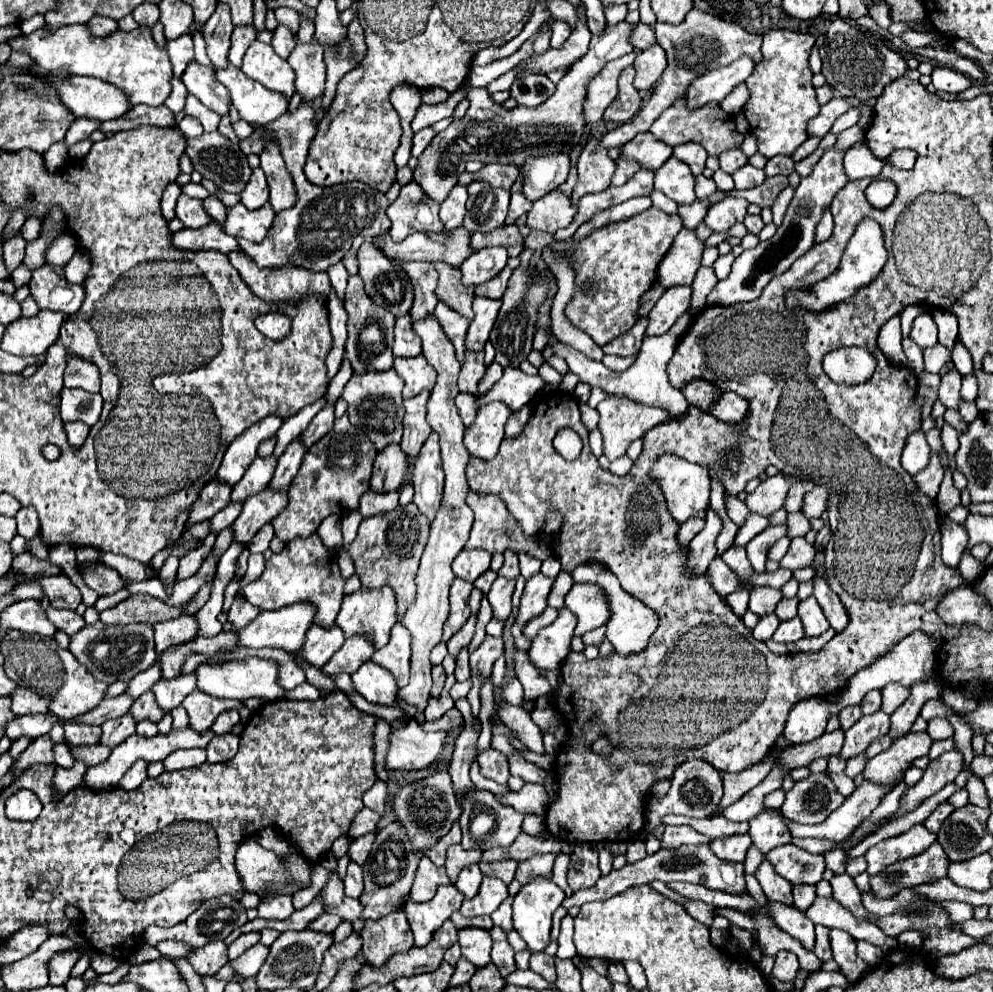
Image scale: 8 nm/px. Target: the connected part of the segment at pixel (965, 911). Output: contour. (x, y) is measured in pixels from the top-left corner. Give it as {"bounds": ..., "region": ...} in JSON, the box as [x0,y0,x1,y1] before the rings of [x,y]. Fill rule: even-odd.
{"bounds":[941,902,973,922],"region":[[[941,902],[941,906],[949,912],[951,920],[955,922],[965,922],[965,920],[971,920],[973,918],[973,906],[965,904],[965,902]]]}

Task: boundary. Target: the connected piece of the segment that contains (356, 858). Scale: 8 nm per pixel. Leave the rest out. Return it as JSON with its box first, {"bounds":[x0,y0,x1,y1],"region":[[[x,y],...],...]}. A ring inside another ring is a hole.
{"bounds":[347,834,375,864],"region":[[[367,834],[367,836],[359,838],[359,840],[351,840],[349,852],[347,852],[349,858],[353,862],[357,862],[357,864],[363,864],[367,860],[367,856],[369,856],[369,850],[371,850],[373,840],[375,840],[375,834]]]}

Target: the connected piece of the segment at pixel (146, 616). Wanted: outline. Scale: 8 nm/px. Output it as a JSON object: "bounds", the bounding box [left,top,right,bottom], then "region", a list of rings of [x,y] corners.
{"bounds":[101,594,189,626],"region":[[[135,594],[115,608],[109,608],[101,612],[101,622],[111,626],[111,624],[131,624],[131,622],[147,622],[147,624],[157,624],[163,620],[173,620],[185,612],[189,602],[179,604],[179,606],[167,606],[165,602],[149,596],[149,594]]]}

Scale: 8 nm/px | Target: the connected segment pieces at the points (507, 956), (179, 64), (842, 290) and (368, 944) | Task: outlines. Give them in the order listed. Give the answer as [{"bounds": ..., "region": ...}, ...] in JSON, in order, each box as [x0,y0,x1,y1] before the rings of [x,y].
[{"bounds":[491,926,515,976],"region":[[[493,926],[491,928],[491,938],[493,938],[493,952],[491,952],[491,962],[497,966],[501,976],[507,976],[515,970],[515,960],[513,960],[513,948],[507,942],[505,930]]]},{"bounds":[167,34,193,78],"region":[[[183,34],[175,40],[167,42],[167,52],[173,64],[173,74],[179,78],[187,68],[187,62],[193,58],[193,40],[189,34]]]},{"bounds":[785,218,887,312],"region":[[[865,218],[859,222],[853,238],[849,240],[839,270],[835,274],[831,274],[829,278],[813,284],[809,290],[807,288],[787,290],[785,302],[789,308],[803,308],[809,312],[825,312],[825,310],[833,308],[835,304],[839,304],[841,300],[847,300],[849,296],[853,296],[853,292],[857,292],[859,288],[871,284],[877,278],[877,274],[883,272],[885,262],[887,262],[887,248],[885,248],[885,236],[881,232],[881,226],[875,220]]]},{"bounds":[361,910,413,966],"region":[[[405,910],[393,912],[381,920],[371,920],[361,930],[363,954],[373,966],[383,966],[395,952],[405,952],[413,946],[413,934]]]}]

